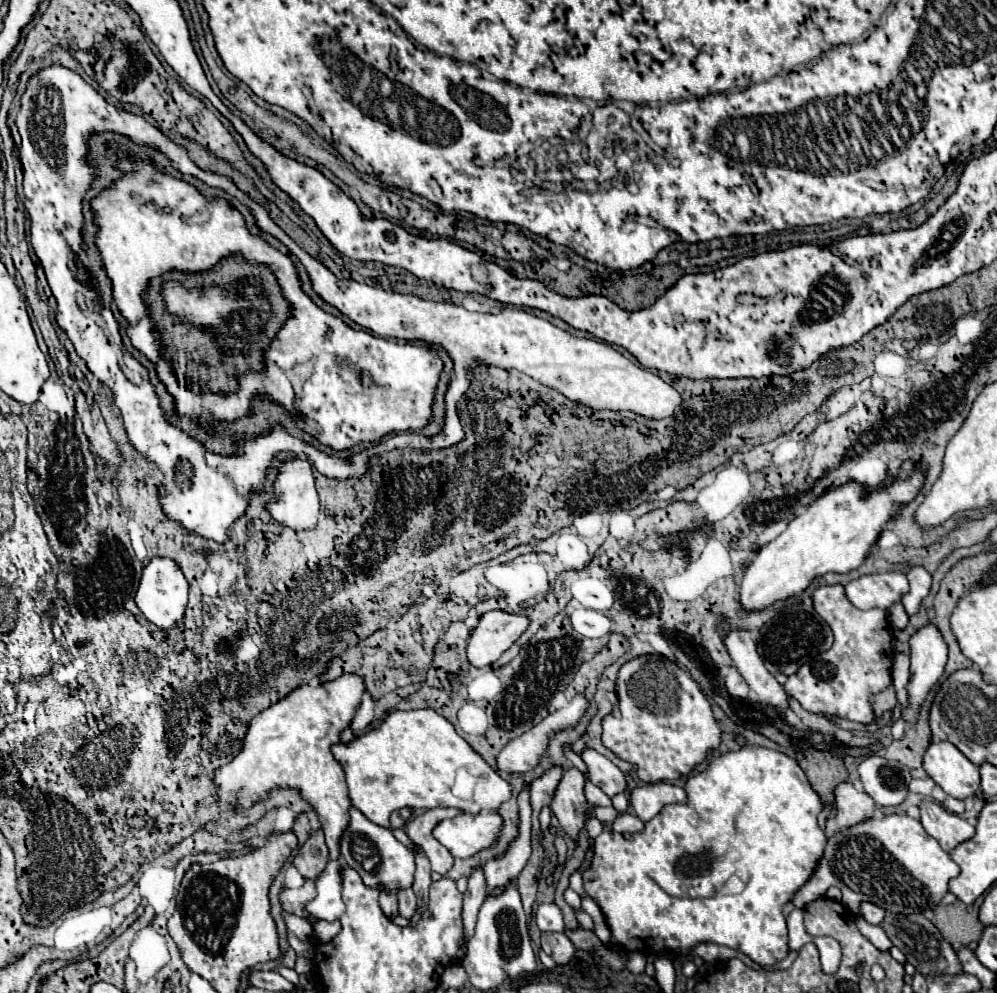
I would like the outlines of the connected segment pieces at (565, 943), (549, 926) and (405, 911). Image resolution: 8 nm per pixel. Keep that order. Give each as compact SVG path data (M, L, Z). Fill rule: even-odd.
M542 933L542 949L558 965L568 965L576 953L576 947L566 933Z
M542 903L536 909L536 925L540 931L564 931L564 917L556 903Z
M402 889L398 893L398 915L412 919L416 913L416 897L412 889Z

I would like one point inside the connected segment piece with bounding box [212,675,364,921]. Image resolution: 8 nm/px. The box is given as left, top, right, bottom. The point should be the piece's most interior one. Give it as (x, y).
(287, 746)

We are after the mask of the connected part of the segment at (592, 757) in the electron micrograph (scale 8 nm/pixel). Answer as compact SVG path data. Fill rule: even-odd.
M586 749L582 753L582 759L590 769L590 781L594 785L598 785L608 797L614 797L614 795L626 791L626 787L628 787L626 775L610 759L606 759L604 755L600 755L592 749Z

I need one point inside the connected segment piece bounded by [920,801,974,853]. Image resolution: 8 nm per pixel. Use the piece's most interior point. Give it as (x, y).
(949, 830)

